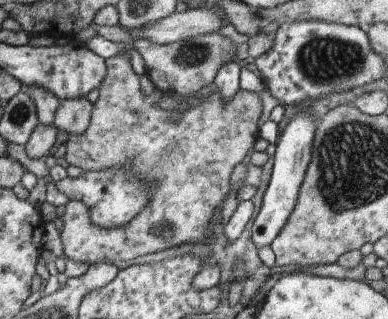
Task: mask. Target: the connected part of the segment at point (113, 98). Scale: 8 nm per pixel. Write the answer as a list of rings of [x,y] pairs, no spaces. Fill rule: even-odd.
[[[116,56],[111,57],[105,60],[106,63],[106,74],[103,78],[103,82],[99,84],[98,87],[98,100],[93,104],[93,111],[91,112],[91,121],[89,127],[81,134],[77,135],[74,133],[70,133],[68,140],[66,142],[66,153],[65,157],[68,161],[68,164],[72,166],[78,166],[80,170],[84,170],[84,172],[94,171],[94,172],[104,172],[108,169],[122,169],[123,167],[128,167],[131,165],[131,170],[138,176],[141,177],[142,181],[147,183],[147,186],[150,187],[151,194],[151,203],[147,204],[147,207],[143,208],[143,211],[139,212],[139,215],[136,215],[134,219],[131,220],[130,223],[126,223],[125,225],[119,227],[97,227],[97,224],[94,224],[89,218],[89,208],[84,204],[81,200],[72,199],[65,206],[64,215],[61,216],[63,220],[63,228],[60,235],[61,242],[63,244],[64,256],[70,258],[70,260],[75,260],[76,262],[86,262],[86,264],[96,264],[100,263],[102,258],[106,258],[106,260],[110,260],[112,264],[116,264],[116,262],[128,262],[128,260],[134,260],[134,258],[138,258],[138,256],[144,256],[144,254],[152,254],[153,252],[160,252],[160,250],[166,250],[166,248],[172,248],[172,246],[178,246],[180,244],[196,244],[198,240],[205,240],[205,237],[208,237],[208,225],[212,224],[212,218],[216,216],[216,210],[220,208],[220,204],[225,200],[229,190],[231,189],[231,176],[234,170],[234,167],[237,164],[240,164],[244,158],[246,158],[246,154],[250,152],[250,148],[254,146],[254,143],[258,139],[259,127],[258,127],[258,119],[262,116],[262,99],[260,99],[260,95],[255,92],[250,92],[246,89],[238,89],[237,93],[234,94],[234,97],[230,98],[230,100],[225,103],[225,100],[221,97],[219,90],[212,82],[207,87],[200,89],[194,95],[196,98],[201,98],[201,100],[194,104],[194,106],[188,103],[188,97],[182,97],[178,94],[170,93],[170,92],[162,92],[155,87],[151,94],[144,94],[142,88],[140,87],[140,81],[142,76],[137,75],[136,72],[132,69],[130,62],[127,57],[124,56]],[[167,97],[180,97],[180,108],[178,110],[166,111],[158,106],[158,100],[160,98]]]

